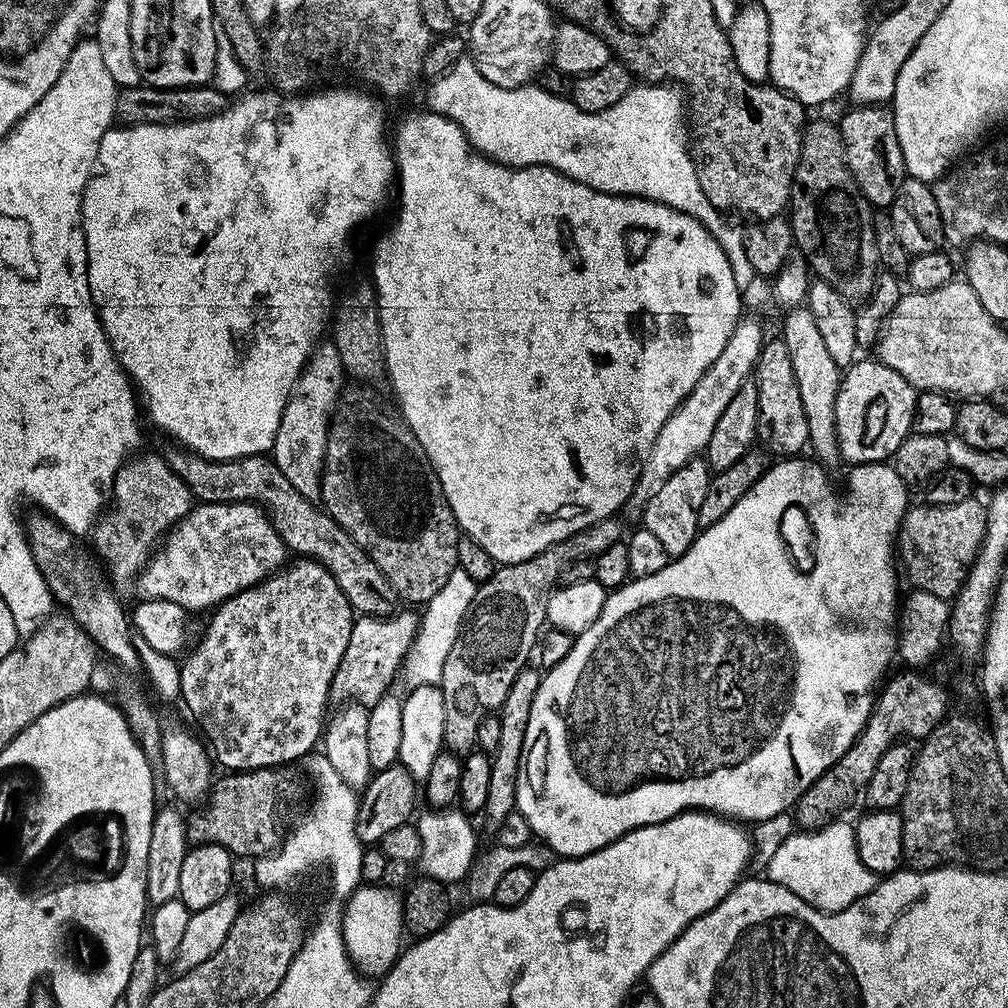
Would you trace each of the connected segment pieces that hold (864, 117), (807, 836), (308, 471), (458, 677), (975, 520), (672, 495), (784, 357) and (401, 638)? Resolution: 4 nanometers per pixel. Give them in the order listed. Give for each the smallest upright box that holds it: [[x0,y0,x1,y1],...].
[[838,104,906,209],[766,818,878,912],[270,340,346,500],[438,519,621,756],[898,498,985,601],[642,458,713,558],[754,338,809,454],[331,611,421,706]]

